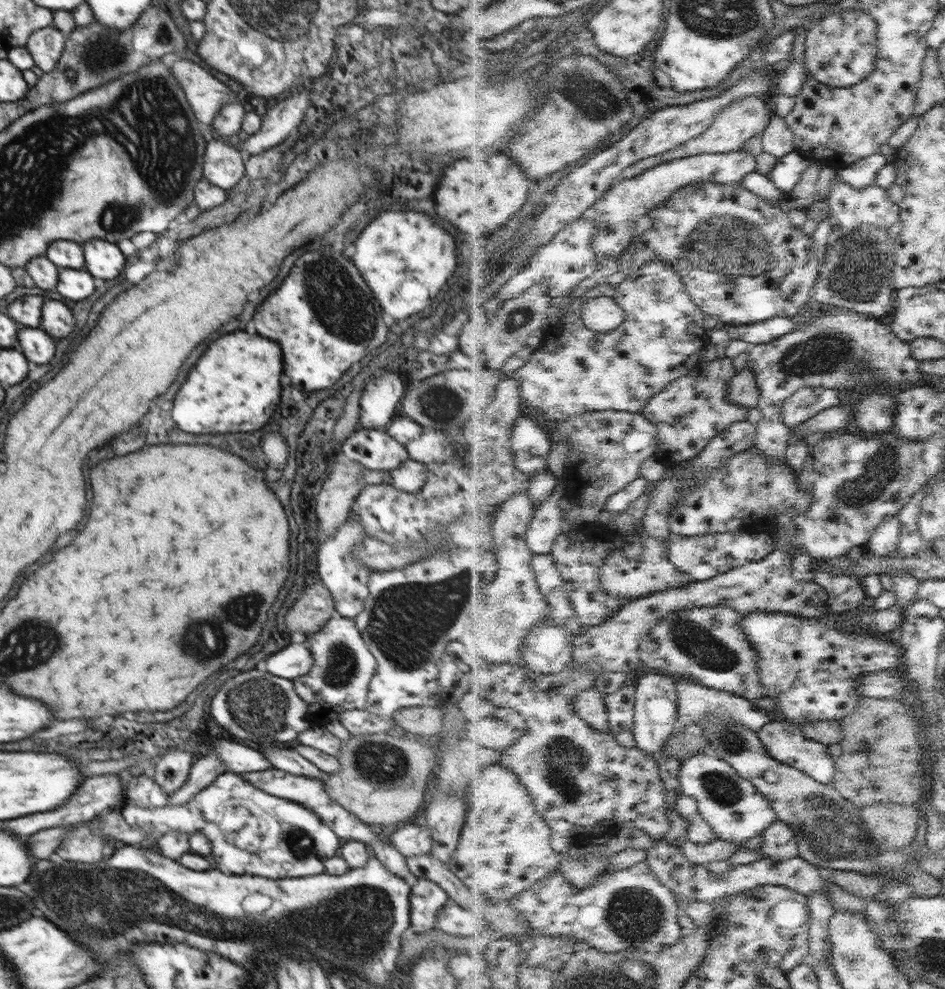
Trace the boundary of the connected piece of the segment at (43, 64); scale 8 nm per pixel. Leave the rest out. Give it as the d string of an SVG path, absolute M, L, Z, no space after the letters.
M53 26L35 30L26 43L33 61L44 73L54 70L65 47L65 35Z

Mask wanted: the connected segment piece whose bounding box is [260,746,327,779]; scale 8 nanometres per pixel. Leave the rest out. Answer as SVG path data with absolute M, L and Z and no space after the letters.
M262 746L260 752L266 756L266 760L272 762L274 768L310 778L323 779L327 774L323 774L312 762L306 760L294 749L272 749L270 746Z

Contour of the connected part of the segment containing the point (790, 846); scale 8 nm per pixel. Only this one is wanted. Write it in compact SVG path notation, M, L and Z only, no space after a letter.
M778 819L766 829L763 835L764 856L774 860L790 860L800 856L797 830L790 824Z

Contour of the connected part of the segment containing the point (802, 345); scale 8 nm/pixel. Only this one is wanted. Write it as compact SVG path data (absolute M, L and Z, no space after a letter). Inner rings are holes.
M842 307L824 313L816 322L801 327L771 343L751 348L747 366L755 370L763 395L759 407L764 418L757 426L757 446L768 458L770 465L786 464L792 428L784 420L785 405L798 391L825 386L846 388L858 386L871 378L892 384L920 382L920 361L914 358L910 342L903 339L891 325L880 318L865 318L853 310ZM869 372L869 376L866 376Z

